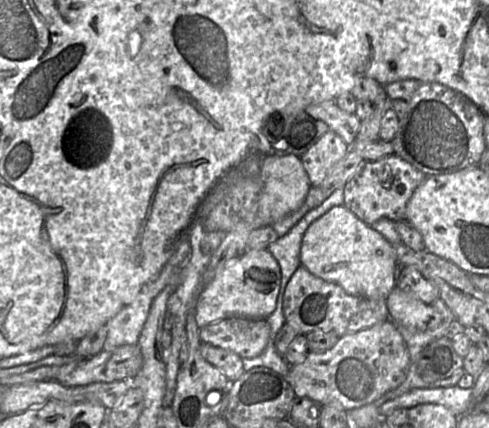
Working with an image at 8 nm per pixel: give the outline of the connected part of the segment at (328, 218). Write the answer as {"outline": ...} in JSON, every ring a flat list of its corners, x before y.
{"outline":[[344,205,332,207,310,224,302,239,300,262,316,277,341,286,352,296,386,300,396,286,393,244]]}

